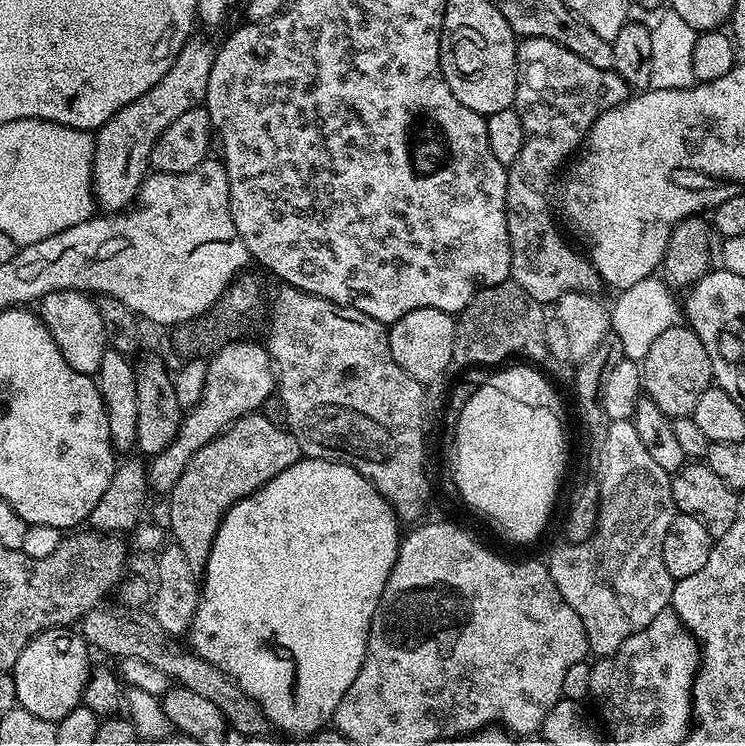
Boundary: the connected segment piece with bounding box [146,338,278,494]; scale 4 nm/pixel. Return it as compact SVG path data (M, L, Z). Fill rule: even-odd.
M245 338L213 352L208 360L206 390L202 390L202 398L183 413L178 434L168 443L166 450L147 461L149 489L153 493L171 494L194 454L198 454L206 442L222 435L238 418L263 409L260 407L271 396L273 399L277 388L276 370L263 343L255 344L252 338Z

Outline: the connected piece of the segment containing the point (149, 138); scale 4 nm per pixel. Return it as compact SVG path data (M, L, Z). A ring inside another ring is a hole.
M199 34L193 35L184 43L178 58L174 58L174 66L166 70L166 74L142 98L134 98L122 110L110 118L110 122L96 129L96 149L92 163L92 190L94 200L100 204L105 213L123 212L136 199L145 176L150 172L150 161L154 142L186 110L200 106L206 100L206 86L210 78L210 66L214 66L216 48L208 40L203 40Z

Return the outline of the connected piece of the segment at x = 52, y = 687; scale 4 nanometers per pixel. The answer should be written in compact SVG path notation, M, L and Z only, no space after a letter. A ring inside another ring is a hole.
M71 627L48 628L39 632L26 650L18 654L18 662L10 673L17 705L30 710L30 714L38 714L38 718L53 722L66 718L70 710L81 707L90 673L88 652L88 641Z

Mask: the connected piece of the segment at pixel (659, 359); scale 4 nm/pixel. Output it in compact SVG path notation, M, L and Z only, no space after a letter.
M684 324L663 331L650 345L640 364L640 382L643 393L662 410L662 414L671 416L690 416L694 406L698 406L698 398L706 389L713 387L710 354L706 354L706 346L702 346L702 338L694 334L694 330Z

